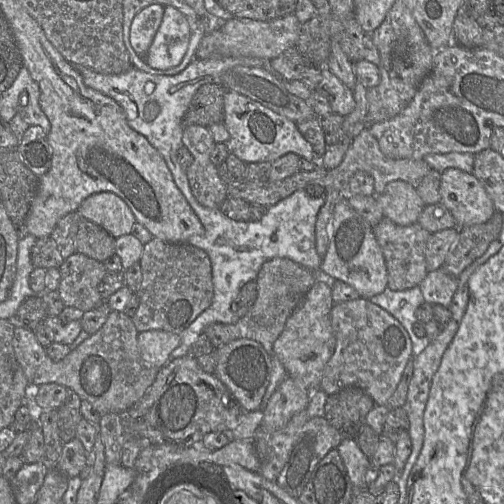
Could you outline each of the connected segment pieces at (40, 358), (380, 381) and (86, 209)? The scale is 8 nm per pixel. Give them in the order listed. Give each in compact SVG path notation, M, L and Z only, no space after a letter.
M111 311L96 333L59 362L50 359L32 330L15 328L13 348L32 388L48 383L63 385L74 390L82 400L87 400L102 416L130 409L144 396L157 376L159 369L147 364L140 355L138 334L131 317L123 311Z
M361 297L334 304L330 320L336 337L336 347L324 368L319 388L327 395L331 395L345 387L358 387L368 393L376 405L387 405L401 380L408 361L413 358L412 341L406 329L385 309Z
M99 192L87 197L77 212L82 218L99 225L114 238L130 234L136 218L129 206L112 192Z

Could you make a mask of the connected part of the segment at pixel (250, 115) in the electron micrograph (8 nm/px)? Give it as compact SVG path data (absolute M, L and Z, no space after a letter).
M226 91L224 94L223 124L229 132L229 152L246 164L273 163L287 153L317 161L311 144L301 135L296 123L235 91Z

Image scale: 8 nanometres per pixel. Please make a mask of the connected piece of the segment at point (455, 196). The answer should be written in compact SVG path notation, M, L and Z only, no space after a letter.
M457 168L446 169L441 173L440 194L441 203L453 215L457 228L485 223L496 212L491 197L473 173L467 173Z

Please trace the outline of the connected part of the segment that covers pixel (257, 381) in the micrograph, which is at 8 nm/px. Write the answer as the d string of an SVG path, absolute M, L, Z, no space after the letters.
M247 338L232 340L214 349L214 375L229 389L243 411L258 410L269 385L271 354L257 341Z

